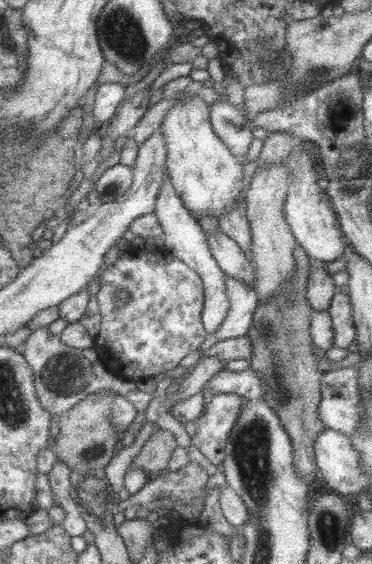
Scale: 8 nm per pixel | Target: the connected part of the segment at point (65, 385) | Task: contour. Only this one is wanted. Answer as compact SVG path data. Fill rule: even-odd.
M51 328L33 331L27 343L23 352L26 353L28 362L36 373L39 396L45 407L53 414L63 416L65 412L73 410L73 407L87 399L89 395L101 392L101 390L113 390L117 394L129 397L129 400L132 400L139 410L147 410L155 400L153 393L143 392L138 381L125 379L110 372L97 349L75 348L65 343L61 335L55 336Z

